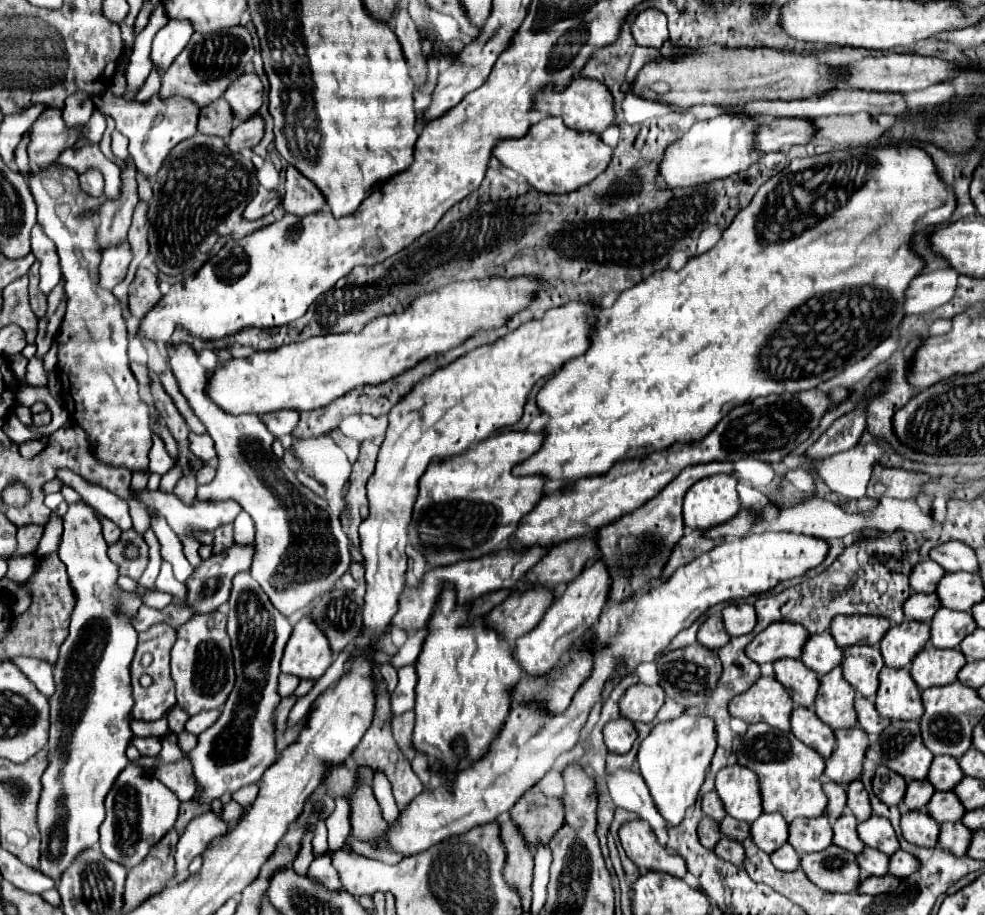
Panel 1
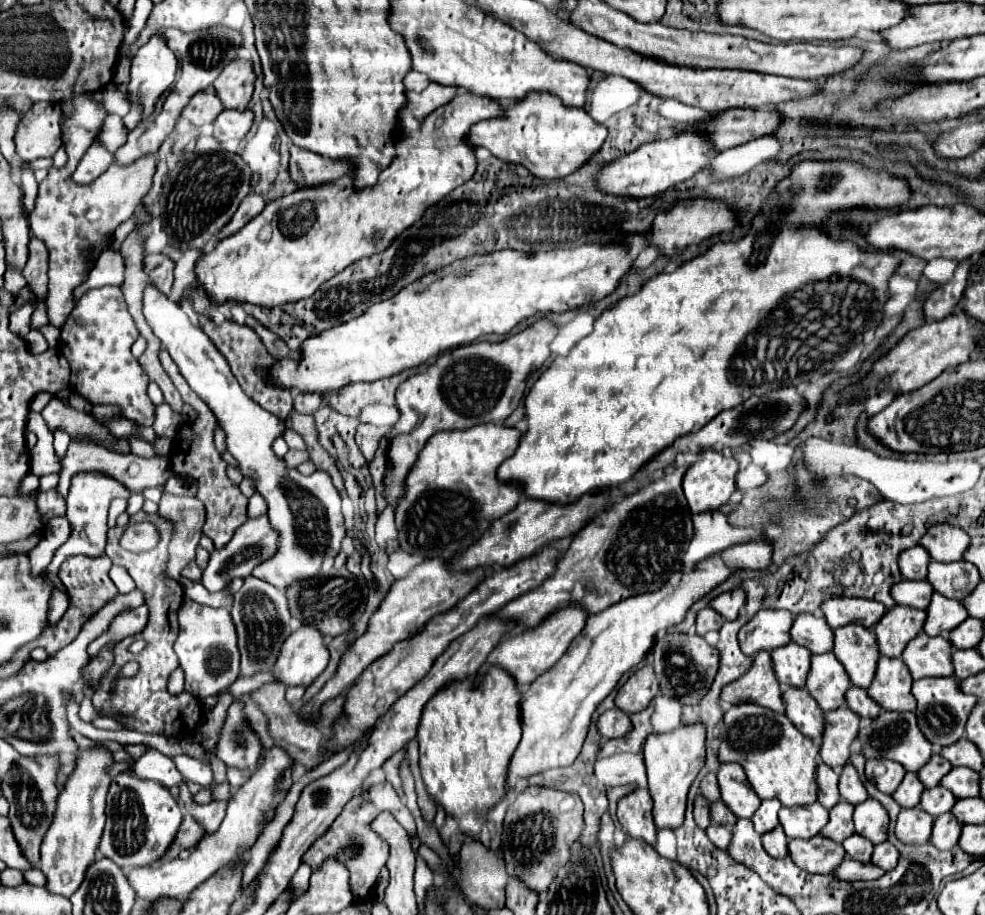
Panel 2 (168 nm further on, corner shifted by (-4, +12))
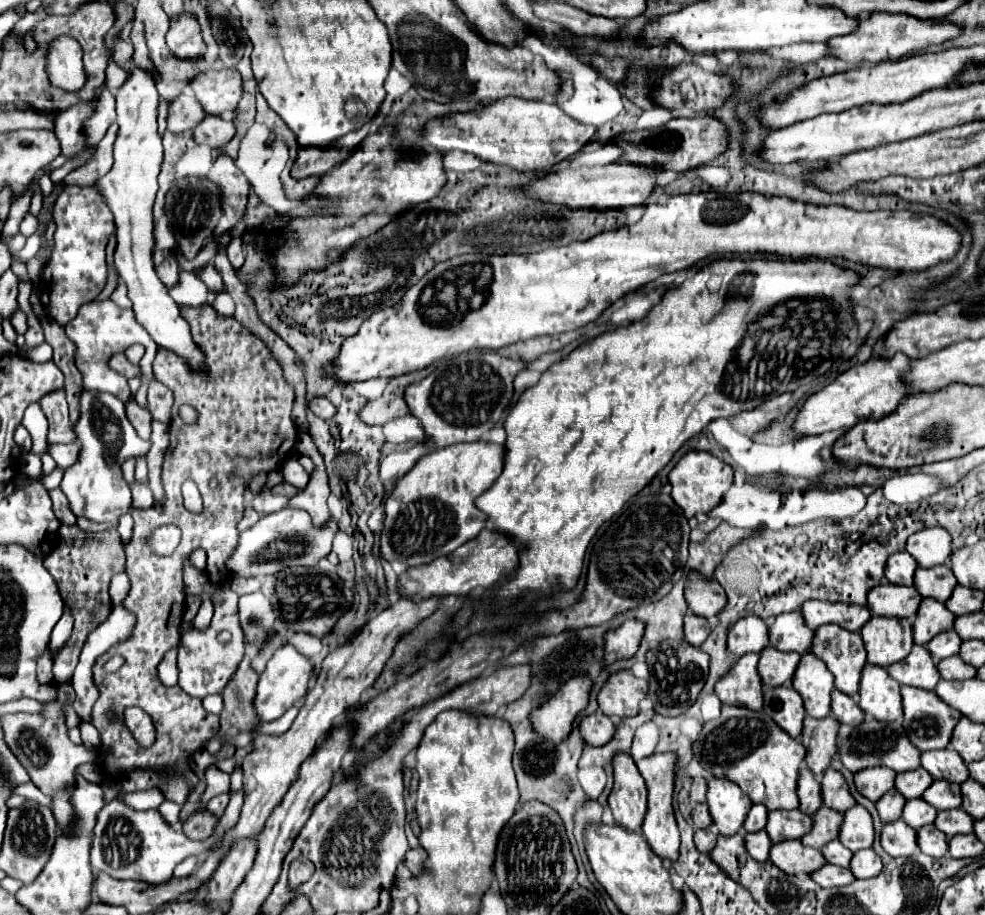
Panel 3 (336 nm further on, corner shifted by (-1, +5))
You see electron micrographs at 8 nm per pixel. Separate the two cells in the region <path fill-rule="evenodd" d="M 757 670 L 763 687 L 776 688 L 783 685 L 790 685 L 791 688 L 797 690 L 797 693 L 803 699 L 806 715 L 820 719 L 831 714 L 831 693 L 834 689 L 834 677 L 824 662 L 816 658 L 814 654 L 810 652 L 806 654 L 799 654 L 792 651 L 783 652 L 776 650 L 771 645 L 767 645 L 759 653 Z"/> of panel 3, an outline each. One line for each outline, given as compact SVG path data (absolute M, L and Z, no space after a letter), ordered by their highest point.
M767 645L759 653L757 670L761 683L766 688L776 688L790 685L795 670L801 660L801 655L792 651L783 652Z
M808 652L801 655L790 686L801 695L806 715L820 719L831 714L834 677L824 662L814 654Z

